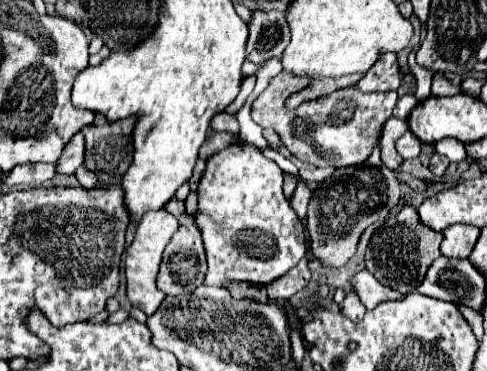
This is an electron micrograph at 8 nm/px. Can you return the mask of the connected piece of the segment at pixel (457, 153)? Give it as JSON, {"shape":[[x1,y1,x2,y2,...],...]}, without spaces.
{"shape":[[443,138,435,144,435,150,443,156,447,156,451,162,461,162,467,158,467,152,465,152,465,146,463,142,457,142,455,138]]}

